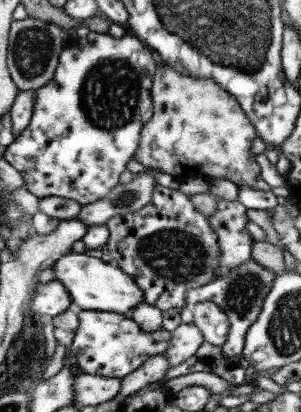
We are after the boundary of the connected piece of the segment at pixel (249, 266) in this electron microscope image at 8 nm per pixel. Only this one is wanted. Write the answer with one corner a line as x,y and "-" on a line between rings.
254,258
249,259
244,265
235,267
228,275
220,276
212,283
188,290
187,303
197,304
201,301
214,300
229,315
232,327
229,331
228,341
222,346
226,357
236,357
243,353
248,330
259,319
263,311
264,300
271,292
278,273
266,265
260,265

